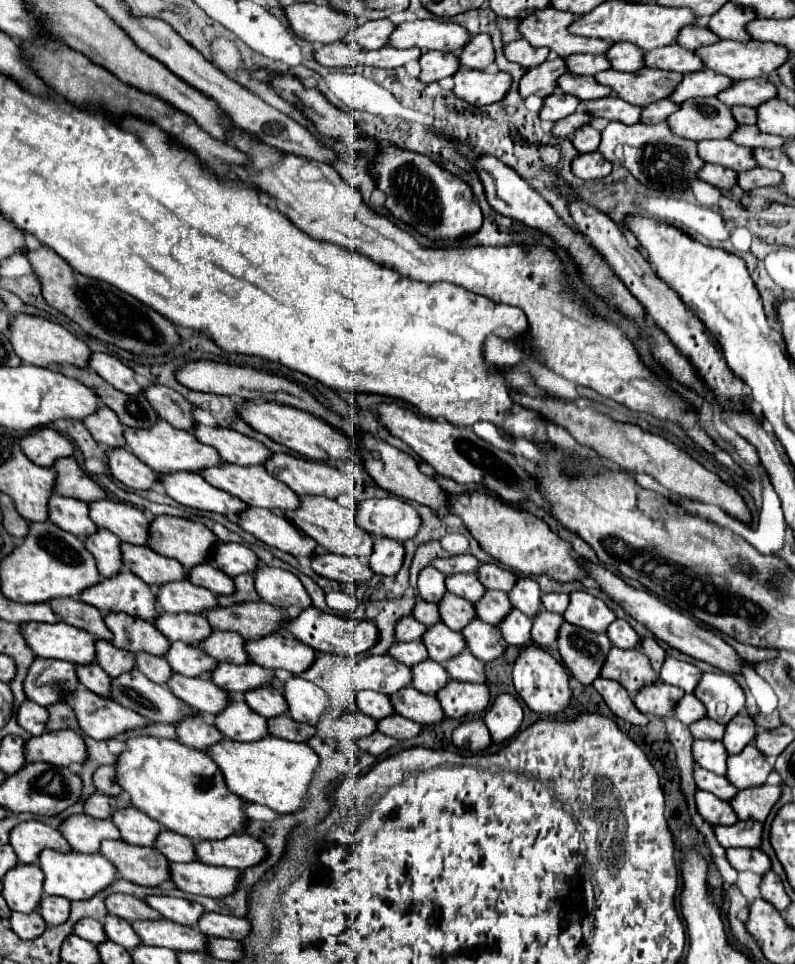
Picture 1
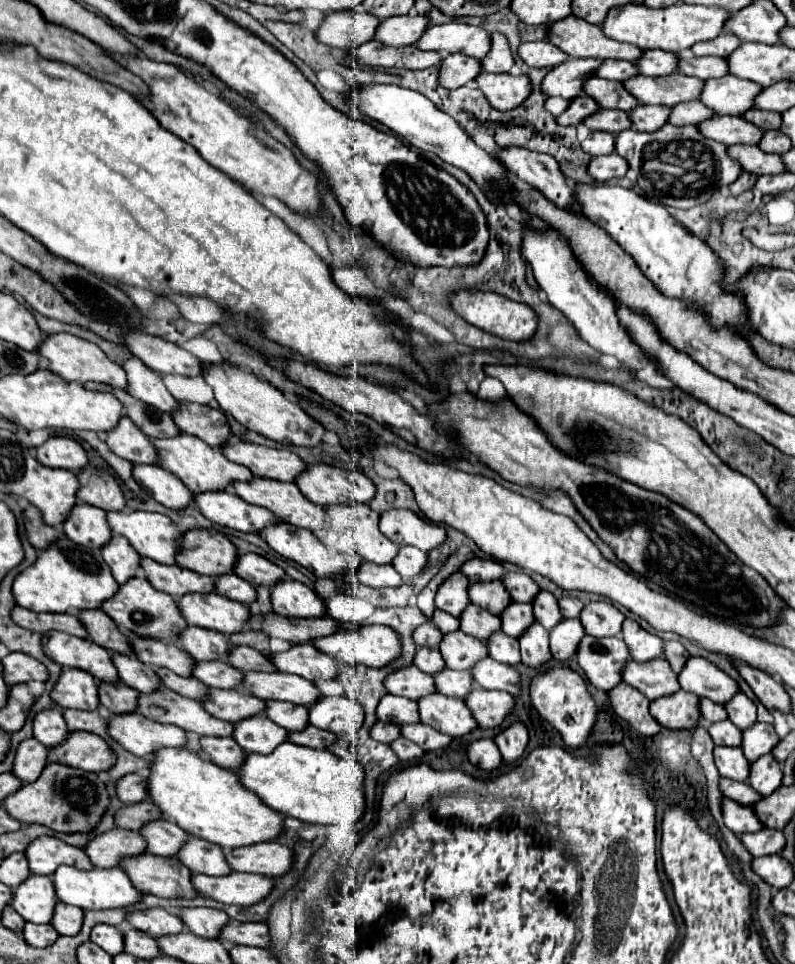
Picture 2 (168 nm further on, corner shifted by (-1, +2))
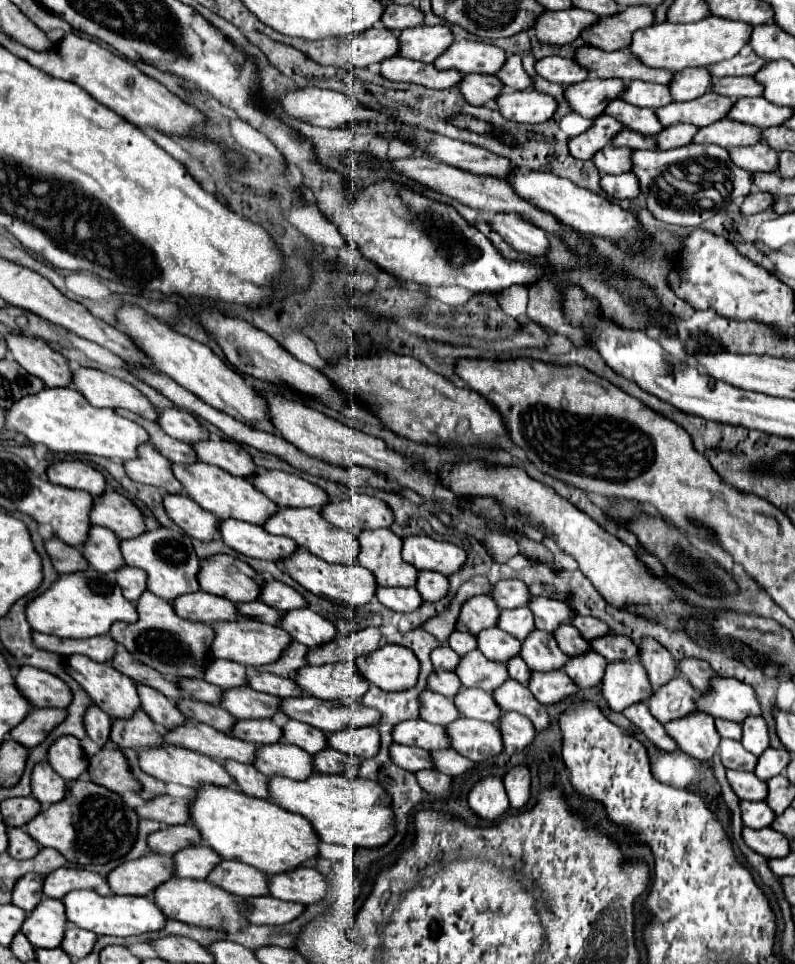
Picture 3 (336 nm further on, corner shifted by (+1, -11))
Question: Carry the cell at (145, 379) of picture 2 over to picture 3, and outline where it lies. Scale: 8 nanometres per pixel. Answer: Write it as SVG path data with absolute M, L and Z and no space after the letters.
M162 408L162 410L158 410L158 414L160 416L158 416L156 422L160 424L160 428L166 434L170 434L172 438L176 438L176 440L192 444L192 442L208 438L208 434L200 430L196 418L190 412L186 412L186 410L180 410L180 408Z

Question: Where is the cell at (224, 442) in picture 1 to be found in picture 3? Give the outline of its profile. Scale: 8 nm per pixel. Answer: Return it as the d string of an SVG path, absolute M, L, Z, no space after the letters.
M260 470L250 478L250 482L254 482L256 490L266 494L278 506L314 508L328 502L328 496L322 488L304 480L298 474L282 470Z

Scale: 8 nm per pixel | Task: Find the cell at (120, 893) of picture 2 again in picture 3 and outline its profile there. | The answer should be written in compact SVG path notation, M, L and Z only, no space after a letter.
M72 890L62 898L66 906L66 918L76 924L78 928L90 930L94 934L108 934L108 936L134 936L152 930L160 930L166 922L166 916L148 896L100 896L92 890Z

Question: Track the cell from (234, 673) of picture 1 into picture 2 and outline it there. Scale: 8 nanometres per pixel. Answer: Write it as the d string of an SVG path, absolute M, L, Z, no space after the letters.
M246 673L244 687L254 695L264 701L290 701L294 705L314 705L322 693L320 689L298 675L288 675L288 673Z

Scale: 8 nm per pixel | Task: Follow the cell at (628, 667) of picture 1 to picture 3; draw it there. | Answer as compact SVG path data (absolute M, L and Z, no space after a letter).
M676 676L664 686L654 688L652 698L648 698L646 706L658 722L666 724L674 718L682 718L694 712L696 710L694 702L698 696L700 694L690 686L690 682L686 682L682 676Z

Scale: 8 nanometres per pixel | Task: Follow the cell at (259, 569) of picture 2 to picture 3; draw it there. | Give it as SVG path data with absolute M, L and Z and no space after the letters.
M270 580L270 582L264 582L260 586L260 598L262 602L266 602L268 606L284 612L284 610L292 610L292 608L302 608L306 606L304 598L294 590L290 588L288 584L284 582L278 582L278 580Z

